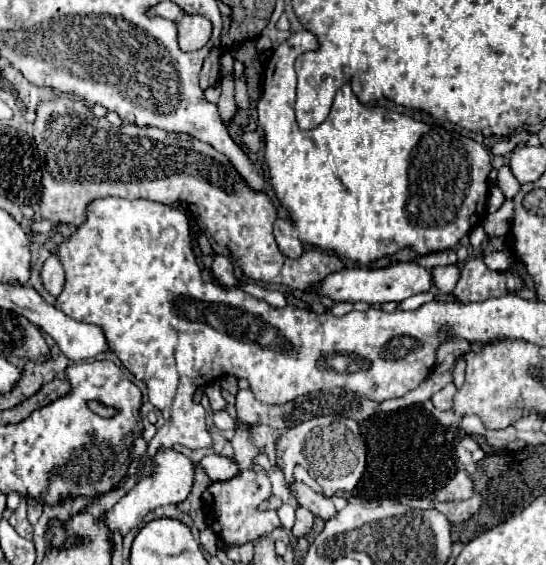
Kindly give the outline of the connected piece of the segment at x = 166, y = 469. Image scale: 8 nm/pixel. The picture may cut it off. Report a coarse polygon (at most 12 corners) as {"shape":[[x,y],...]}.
{"shape":[[161,448],[109,512],[109,542],[191,492],[197,462]]}

